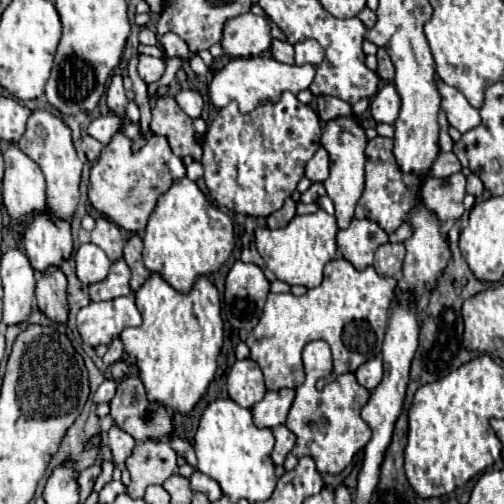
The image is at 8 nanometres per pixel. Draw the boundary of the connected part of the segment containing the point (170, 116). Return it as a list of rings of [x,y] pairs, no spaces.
[[[164,95],[152,109],[150,129],[154,135],[164,135],[170,141],[170,149],[176,157],[194,157],[200,161],[202,147],[196,143],[196,133],[192,119],[180,109],[174,97]]]

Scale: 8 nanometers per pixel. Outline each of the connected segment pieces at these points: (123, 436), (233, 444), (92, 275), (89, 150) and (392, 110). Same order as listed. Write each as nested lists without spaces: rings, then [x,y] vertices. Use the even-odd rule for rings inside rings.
[[[112,425],[110,431],[106,433],[106,445],[110,447],[112,457],[114,457],[114,461],[118,463],[118,467],[122,467],[124,461],[126,461],[126,457],[132,453],[136,441],[134,441],[126,431],[122,431],[120,427]]]
[[[218,399],[210,403],[202,413],[194,437],[194,449],[198,457],[196,469],[212,477],[220,485],[222,493],[230,497],[230,501],[248,499],[250,503],[258,503],[272,495],[276,487],[274,463],[270,459],[274,435],[270,429],[258,429],[254,425],[250,409],[244,409],[230,399]]]
[[[94,243],[80,245],[80,249],[76,251],[76,273],[84,285],[104,281],[104,277],[110,271],[110,265],[112,265],[112,261]]]
[[[84,135],[84,137],[82,137],[82,149],[84,149],[84,153],[86,153],[88,161],[90,161],[90,163],[94,163],[94,161],[98,159],[100,151],[102,151],[102,143],[100,143],[100,141],[96,141],[96,139],[92,139],[90,135]]]
[[[384,85],[376,97],[370,101],[370,111],[376,123],[388,123],[394,125],[398,111],[400,111],[400,97],[394,89],[394,85]]]

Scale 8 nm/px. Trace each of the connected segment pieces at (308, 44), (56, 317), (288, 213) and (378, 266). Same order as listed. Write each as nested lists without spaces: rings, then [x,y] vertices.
[[[302,41],[302,43],[296,43],[294,45],[296,49],[296,65],[320,65],[320,61],[324,59],[324,49],[320,47],[318,41]]]
[[[50,267],[36,283],[36,303],[38,309],[50,317],[54,323],[68,321],[68,301],[66,301],[66,277],[62,269]]]
[[[288,199],[288,201],[284,201],[284,205],[282,205],[276,213],[272,213],[272,215],[266,219],[266,225],[268,225],[270,229],[284,227],[284,225],[288,225],[288,221],[290,221],[294,215],[296,215],[296,203],[294,203],[292,199]]]
[[[386,243],[374,255],[374,269],[384,277],[398,277],[406,249],[402,243]]]

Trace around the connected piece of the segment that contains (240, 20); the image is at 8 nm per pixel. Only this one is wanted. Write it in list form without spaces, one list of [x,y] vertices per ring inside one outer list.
[[[254,13],[230,17],[224,23],[222,49],[230,57],[256,57],[268,51],[272,41],[268,21]]]

